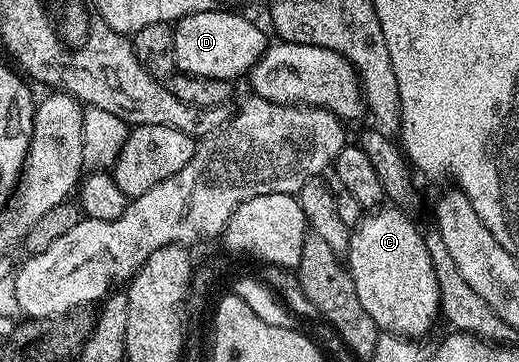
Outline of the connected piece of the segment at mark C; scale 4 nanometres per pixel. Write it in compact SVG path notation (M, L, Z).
M398 208L386 209L367 213L353 227L348 251L352 284L356 284L356 296L360 296L364 312L376 320L379 331L422 340L440 318L436 268L432 268L432 256L428 256L423 231L414 227L413 220L406 215L409 213Z

